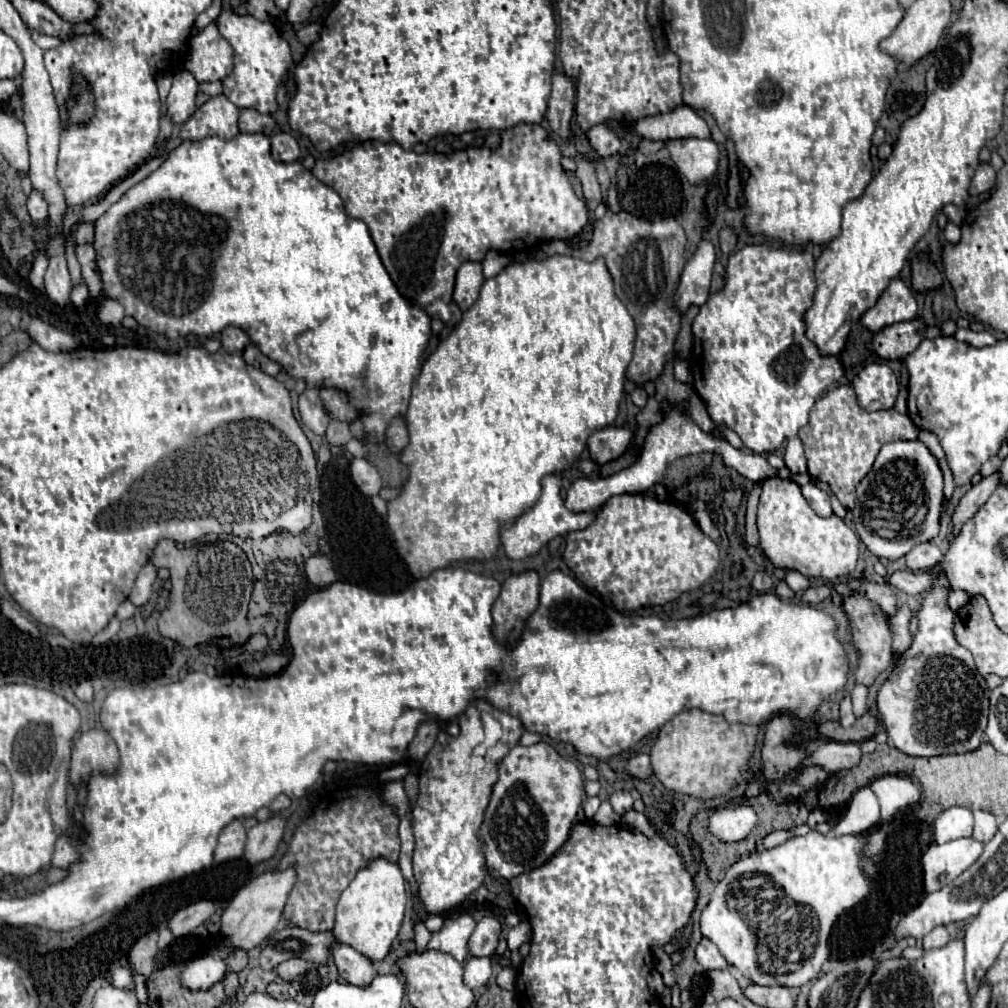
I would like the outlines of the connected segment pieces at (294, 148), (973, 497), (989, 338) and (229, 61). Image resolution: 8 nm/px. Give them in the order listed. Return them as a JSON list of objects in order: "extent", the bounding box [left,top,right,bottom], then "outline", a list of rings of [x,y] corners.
[{"extent":[271,132,299,162],"outline":[[[279,132],[271,136],[271,152],[279,162],[295,162],[299,158],[299,144],[291,134]]]},{"extent":[947,472,1001,542],"outline":[[[993,472],[991,476],[987,476],[987,478],[983,478],[979,484],[975,484],[975,486],[961,498],[959,506],[957,506],[955,512],[953,512],[953,530],[951,530],[951,534],[947,536],[949,542],[951,542],[953,536],[961,530],[961,526],[963,526],[969,518],[973,518],[973,514],[987,502],[987,498],[993,494],[993,490],[995,490],[999,484],[1001,484],[1001,474],[999,474],[999,472]]]},{"extent":[955,328,997,348],"outline":[[[965,328],[957,330],[955,332],[955,338],[961,340],[961,342],[967,342],[971,346],[977,346],[977,348],[991,346],[991,344],[997,342],[997,338],[991,332],[973,332],[973,330],[965,330]]]},{"extent":[185,24,233,82],"outline":[[[209,24],[191,38],[185,68],[197,78],[197,82],[221,80],[229,74],[233,68],[233,50],[229,50],[229,42],[221,38],[217,24]]]}]

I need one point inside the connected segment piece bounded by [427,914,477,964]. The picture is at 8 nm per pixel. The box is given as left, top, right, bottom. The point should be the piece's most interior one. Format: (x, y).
(453, 937)

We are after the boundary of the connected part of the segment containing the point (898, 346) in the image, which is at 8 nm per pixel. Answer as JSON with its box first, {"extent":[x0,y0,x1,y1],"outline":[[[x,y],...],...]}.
{"extent":[871,318,925,360],"outline":[[[921,318],[913,322],[899,322],[885,326],[873,336],[871,348],[883,360],[901,360],[921,344],[923,328],[925,324]]]}

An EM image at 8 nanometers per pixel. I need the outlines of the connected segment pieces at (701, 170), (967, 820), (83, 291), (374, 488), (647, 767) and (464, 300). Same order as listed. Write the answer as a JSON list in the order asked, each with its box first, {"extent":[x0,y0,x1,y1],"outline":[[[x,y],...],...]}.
[{"extent":[667,140,719,184],"outline":[[[669,140],[667,148],[679,172],[691,182],[701,184],[713,180],[719,168],[719,148],[713,140]]]},{"extent":[933,806,973,844],"outline":[[[951,806],[935,818],[933,828],[935,828],[935,832],[933,832],[935,842],[939,842],[939,844],[971,836],[973,810],[971,808],[961,808],[961,806]]]},{"extent":[71,284,89,308],"outline":[[[85,284],[75,286],[75,288],[73,288],[73,292],[71,292],[71,304],[73,304],[75,308],[83,308],[87,302],[89,302],[87,286],[85,286]]]},{"extent":[351,458,381,496],"outline":[[[353,458],[351,460],[351,478],[359,486],[359,490],[367,496],[375,496],[381,490],[381,476],[375,470],[373,464],[369,464],[365,458]]]},{"extent":[625,754,653,780],"outline":[[[635,754],[625,762],[625,772],[633,778],[639,780],[647,780],[653,772],[651,772],[651,764],[649,764],[649,756],[647,754]]]},{"extent":[453,262,485,312],"outline":[[[465,262],[457,270],[455,288],[453,288],[453,300],[463,312],[469,310],[469,306],[473,306],[483,282],[485,282],[485,278],[483,278],[479,262]]]}]

